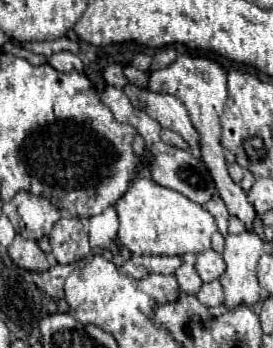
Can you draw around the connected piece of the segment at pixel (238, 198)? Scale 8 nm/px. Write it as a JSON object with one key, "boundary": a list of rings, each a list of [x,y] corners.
{"boundary":[[[182,53],[176,57],[174,63],[170,63],[168,67],[156,71],[150,75],[150,81],[148,81],[148,89],[154,91],[154,93],[170,93],[174,97],[178,97],[188,113],[190,113],[190,119],[192,119],[192,125],[196,127],[198,135],[200,135],[200,151],[202,151],[202,161],[206,165],[206,169],[210,171],[214,183],[216,183],[216,191],[218,191],[218,197],[226,203],[230,215],[238,217],[246,229],[250,233],[254,233],[254,219],[256,219],[256,211],[254,207],[248,203],[246,199],[246,193],[242,191],[242,187],[238,187],[232,177],[228,175],[228,169],[226,169],[226,159],[224,159],[224,147],[220,143],[220,133],[222,133],[222,127],[220,127],[220,115],[222,115],[222,109],[224,109],[224,103],[228,99],[228,93],[226,93],[226,71],[214,63],[214,61],[208,61],[208,59],[202,59],[202,57],[192,57],[188,53]]]}

